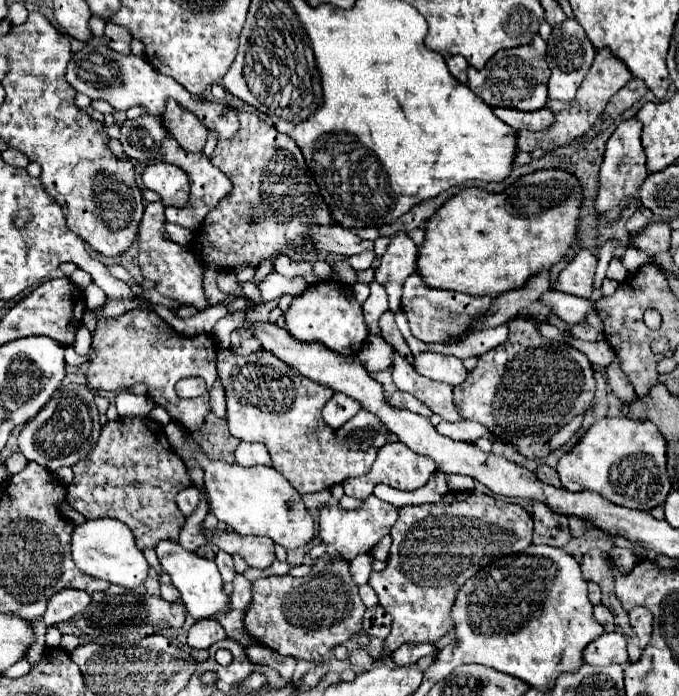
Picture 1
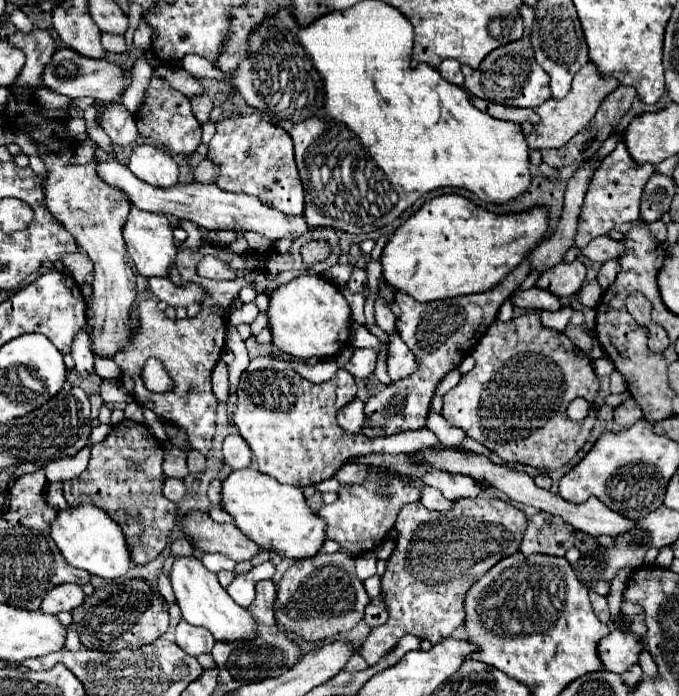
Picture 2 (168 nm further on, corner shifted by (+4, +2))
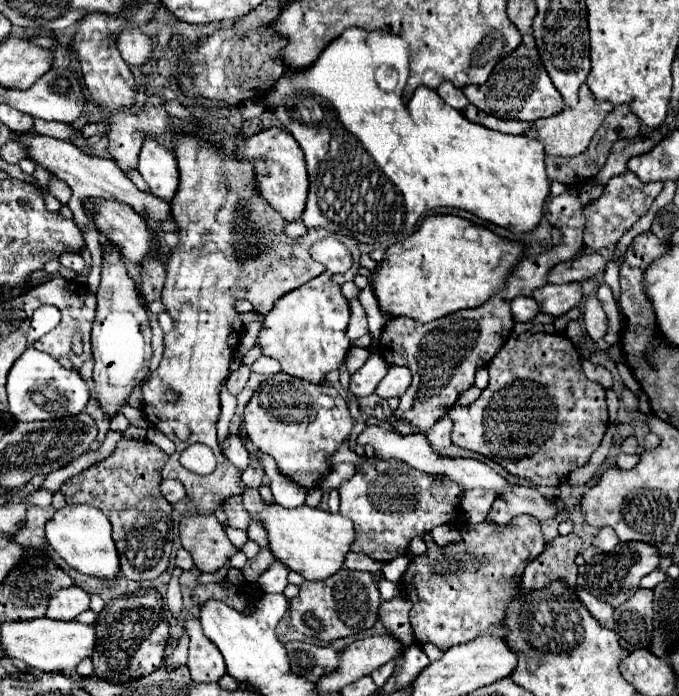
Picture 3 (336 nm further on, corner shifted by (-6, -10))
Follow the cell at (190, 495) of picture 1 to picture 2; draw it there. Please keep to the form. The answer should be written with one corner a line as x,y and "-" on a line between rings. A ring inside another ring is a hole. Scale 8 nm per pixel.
166,478
166,480
164,480
164,488
162,488
162,492
164,492
164,496
166,496
168,500
178,502
178,500
184,498
184,494
186,494
186,486
184,486
182,480

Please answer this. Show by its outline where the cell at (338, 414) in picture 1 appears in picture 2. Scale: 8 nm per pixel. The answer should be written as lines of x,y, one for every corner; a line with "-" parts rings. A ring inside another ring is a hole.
352,400
348,406
342,408
342,412
338,412
338,424
350,432
350,434
358,434
362,432
362,428
366,426
366,416
364,416
364,402
362,400

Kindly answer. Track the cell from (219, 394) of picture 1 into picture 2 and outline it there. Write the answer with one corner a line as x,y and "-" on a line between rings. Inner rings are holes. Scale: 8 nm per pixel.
222,360
216,364
216,368
212,372
212,388
220,402
228,400
228,368

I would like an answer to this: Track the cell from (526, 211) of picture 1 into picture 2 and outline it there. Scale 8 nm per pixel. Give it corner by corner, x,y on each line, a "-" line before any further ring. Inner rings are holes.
442,194
432,200
426,200
422,208
410,216
406,222
398,226
398,230
390,236
388,244
382,250
382,276
388,286
396,292
404,292
412,296
416,302
432,302
442,298
454,298
464,294
478,294
494,288
502,282
510,270
514,270
522,258
544,238
546,234
548,212
542,206
536,206
522,214
506,214
498,216
484,208
478,208
470,200
458,194

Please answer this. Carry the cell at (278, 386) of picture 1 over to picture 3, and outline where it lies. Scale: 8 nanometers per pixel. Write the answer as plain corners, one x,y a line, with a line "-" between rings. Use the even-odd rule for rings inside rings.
278,372
274,376
270,376
268,380
264,380
258,390
254,392
252,400
246,404
246,432
248,438
252,440
252,444
262,452
268,454
276,460
278,472
286,478
290,478
292,482
296,482
298,486
306,488
306,490
314,490
320,488
322,478
330,472
332,464
328,462
342,444
348,442
350,432
354,428
354,418
348,410
346,400
328,384
310,384
302,378
294,378
288,376
284,372

